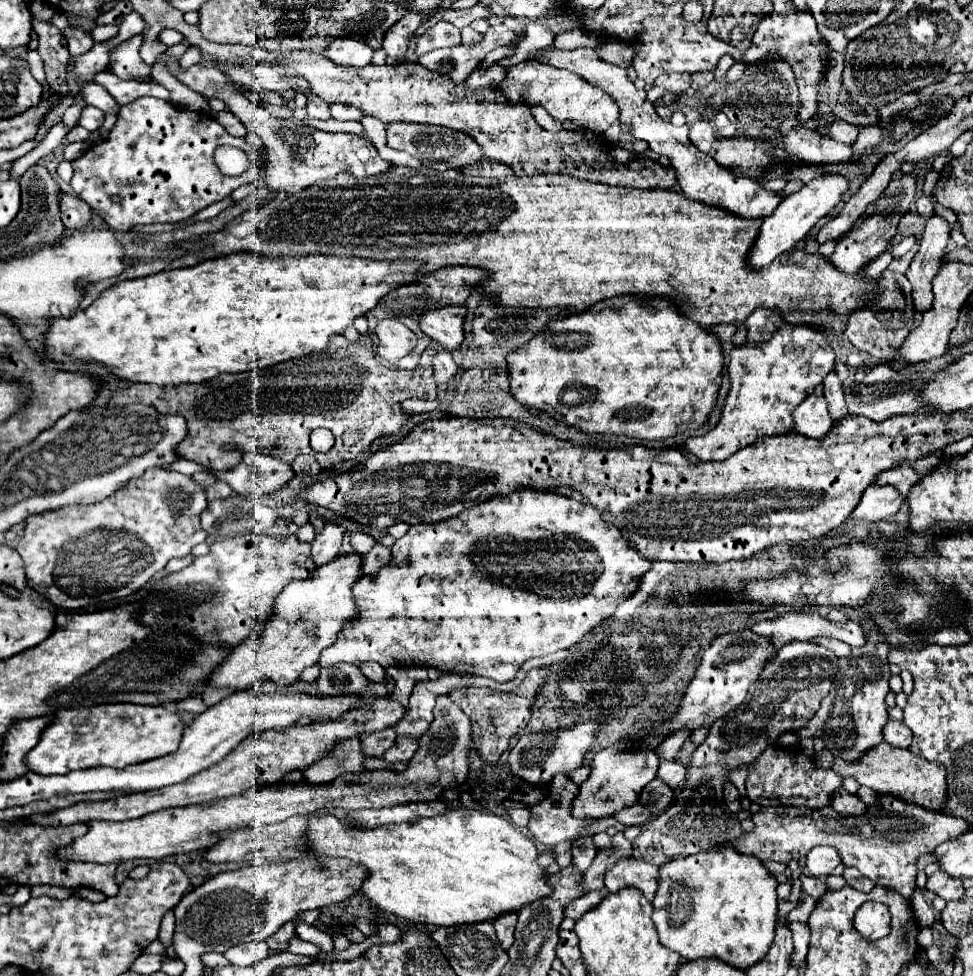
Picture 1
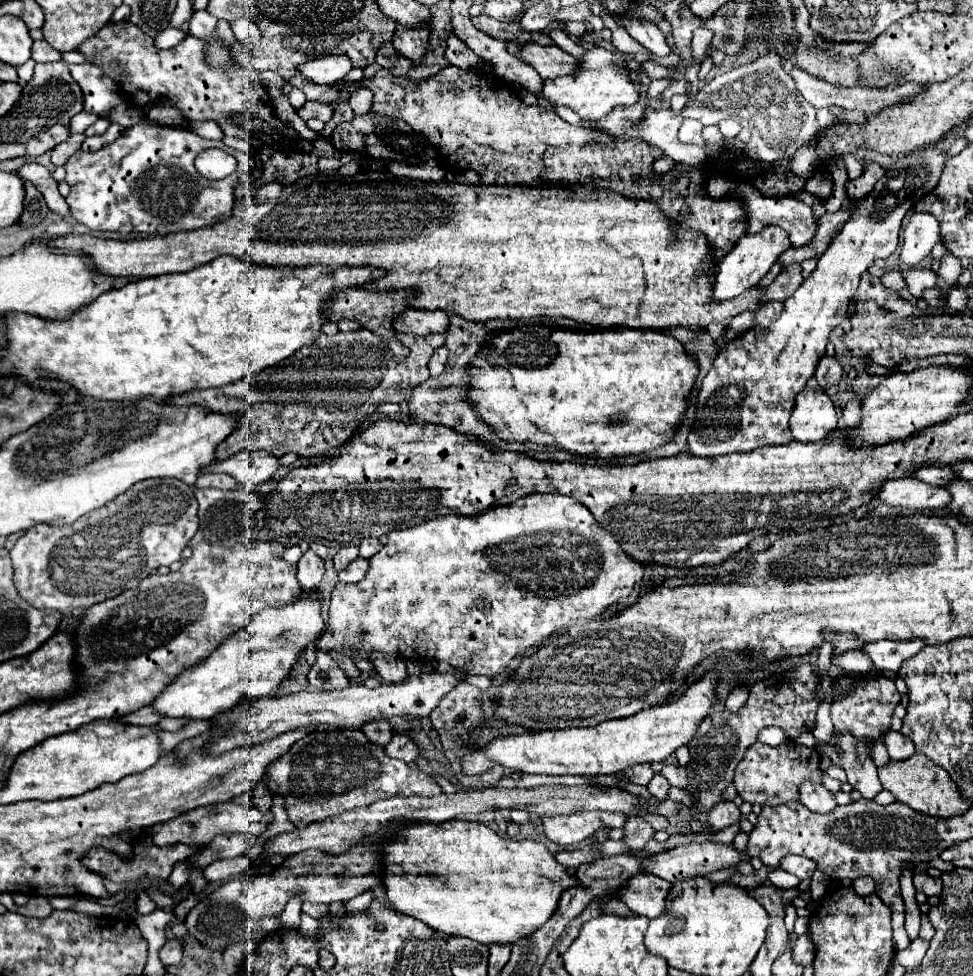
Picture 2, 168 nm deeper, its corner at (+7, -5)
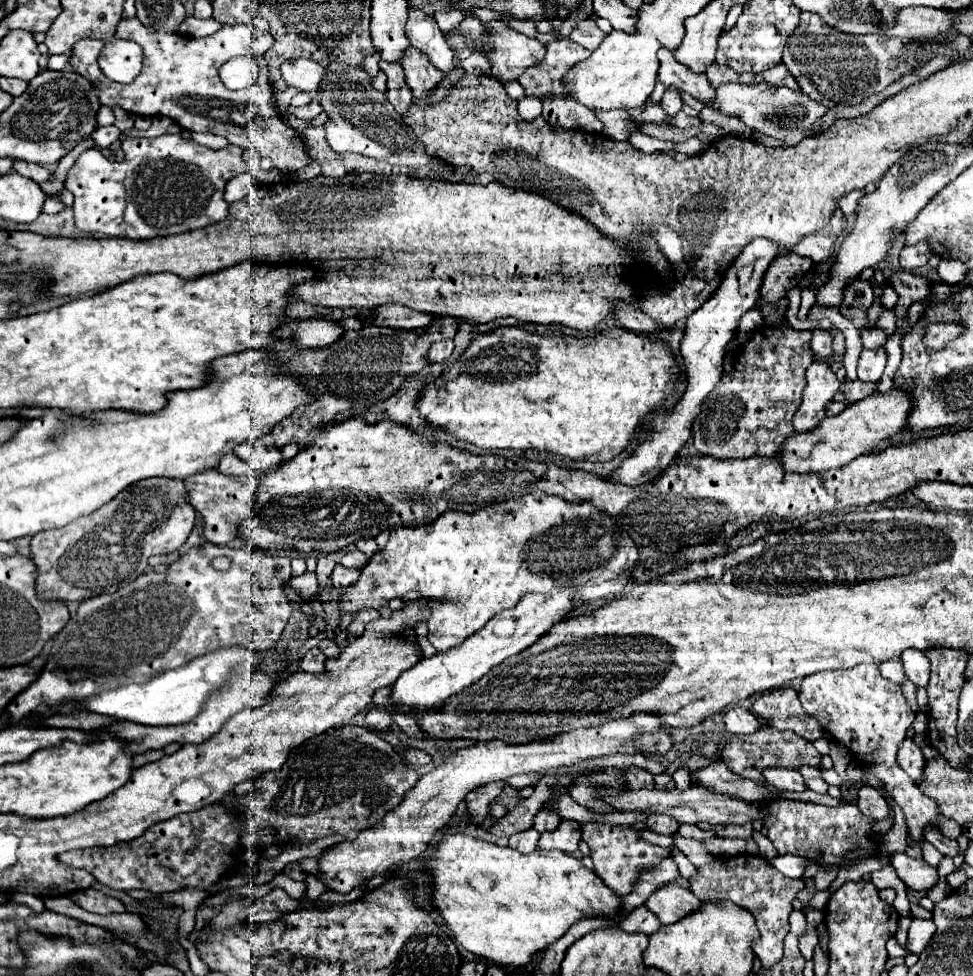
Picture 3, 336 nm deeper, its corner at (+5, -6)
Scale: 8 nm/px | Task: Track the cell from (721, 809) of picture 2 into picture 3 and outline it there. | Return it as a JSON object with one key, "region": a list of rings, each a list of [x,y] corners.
{"region":[[[744,824],[744,826],[724,826],[722,830],[710,828],[710,832],[714,832],[716,836],[722,836],[722,838],[750,838],[752,836],[752,824]]]}

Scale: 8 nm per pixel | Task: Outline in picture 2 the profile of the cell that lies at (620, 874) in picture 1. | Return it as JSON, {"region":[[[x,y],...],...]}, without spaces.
{"region":[[[636,875],[630,879],[626,887],[618,891],[620,901],[624,901],[636,915],[644,915],[648,919],[656,919],[662,915],[666,897],[670,891],[668,881],[654,875]]]}

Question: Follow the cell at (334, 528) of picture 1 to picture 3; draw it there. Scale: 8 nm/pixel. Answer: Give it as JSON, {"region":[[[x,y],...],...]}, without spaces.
{"region":[[[304,572],[302,576],[296,576],[292,578],[290,586],[300,594],[300,598],[308,600],[312,596],[316,596],[316,590],[318,590],[318,582],[316,582],[316,574],[314,572]]]}

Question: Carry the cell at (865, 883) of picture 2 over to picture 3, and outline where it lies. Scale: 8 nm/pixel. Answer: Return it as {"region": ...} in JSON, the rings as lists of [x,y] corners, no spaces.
{"region":[[[886,864],[884,868],[872,872],[870,878],[872,878],[872,884],[874,884],[878,890],[880,890],[880,888],[894,888],[894,890],[898,892],[896,904],[904,904],[904,902],[906,902],[906,914],[910,914],[910,902],[908,902],[908,898],[906,898],[906,886],[904,886],[904,882],[900,882],[896,870],[894,870],[890,864]]]}

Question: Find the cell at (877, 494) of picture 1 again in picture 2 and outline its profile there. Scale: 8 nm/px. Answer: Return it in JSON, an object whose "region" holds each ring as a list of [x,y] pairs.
{"region":[[[912,475],[886,481],[886,485],[882,485],[882,489],[878,491],[876,499],[912,511],[944,509],[946,505],[950,505],[950,493],[946,493],[946,487],[924,483]]]}

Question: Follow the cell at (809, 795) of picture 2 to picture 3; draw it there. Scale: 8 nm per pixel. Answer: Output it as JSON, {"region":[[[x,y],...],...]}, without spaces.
{"region":[[[764,770],[768,784],[786,792],[804,792],[808,786],[802,782],[802,774],[796,770]]]}

